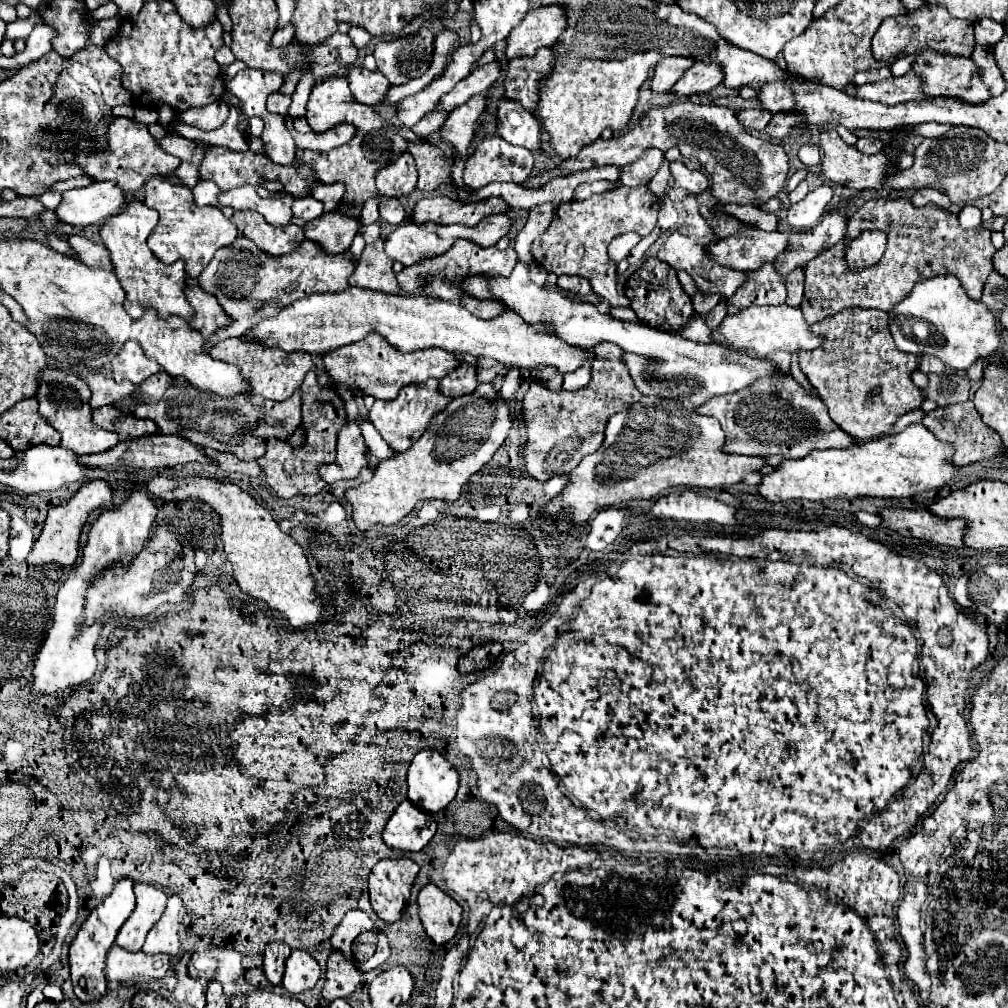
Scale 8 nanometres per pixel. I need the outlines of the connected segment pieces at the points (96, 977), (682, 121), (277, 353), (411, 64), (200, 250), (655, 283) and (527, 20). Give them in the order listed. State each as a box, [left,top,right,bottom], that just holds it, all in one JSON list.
[[69,878,135,1002],[527,98,787,208],[209,338,313,402],[373,28,435,84],[143,176,237,278],[625,258,693,330],[505,6,565,56]]

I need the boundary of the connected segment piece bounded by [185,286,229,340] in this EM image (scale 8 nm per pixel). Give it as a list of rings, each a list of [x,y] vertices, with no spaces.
[[[187,286],[185,288],[185,296],[187,296],[191,308],[195,310],[195,314],[187,322],[195,330],[199,330],[205,340],[217,328],[223,328],[225,324],[229,324],[229,318],[225,318],[225,312],[221,310],[221,306],[217,304],[213,294],[201,290],[199,286]]]

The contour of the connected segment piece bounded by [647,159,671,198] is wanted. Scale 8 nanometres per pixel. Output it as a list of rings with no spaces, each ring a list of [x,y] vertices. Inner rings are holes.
[[[665,159],[665,164],[659,168],[659,172],[655,174],[653,180],[647,182],[647,190],[655,192],[657,198],[665,198],[665,188],[667,188],[667,182],[669,182],[669,162]]]

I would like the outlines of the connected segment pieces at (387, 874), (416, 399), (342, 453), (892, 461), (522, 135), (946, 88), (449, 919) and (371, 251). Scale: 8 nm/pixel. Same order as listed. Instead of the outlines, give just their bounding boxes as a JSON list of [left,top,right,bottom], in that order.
[[369,858,419,922],[369,378,449,452],[319,422,367,484],[759,422,959,502],[497,98,541,150],[911,52,991,104],[419,884,461,944],[349,238,399,294]]

